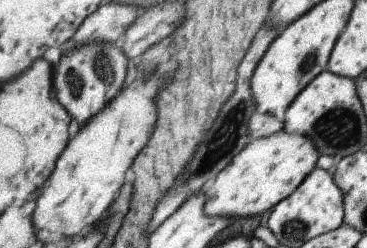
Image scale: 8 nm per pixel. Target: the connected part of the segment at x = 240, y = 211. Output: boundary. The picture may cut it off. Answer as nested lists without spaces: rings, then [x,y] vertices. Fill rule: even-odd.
[[[283,128],[279,131],[276,131],[274,134],[271,134],[267,137],[260,137],[257,139],[249,139],[247,145],[239,152],[233,159],[225,166],[217,175],[215,179],[208,184],[204,189],[204,206],[203,213],[208,216],[227,216],[230,219],[235,219],[235,217],[247,217],[249,215],[265,215],[276,203],[279,203],[284,197],[287,197],[300,183],[301,180],[308,174],[311,173],[311,170],[315,168],[315,162],[319,157],[320,153],[317,151],[313,142],[309,139],[309,137],[298,134],[298,133],[287,133]]]

